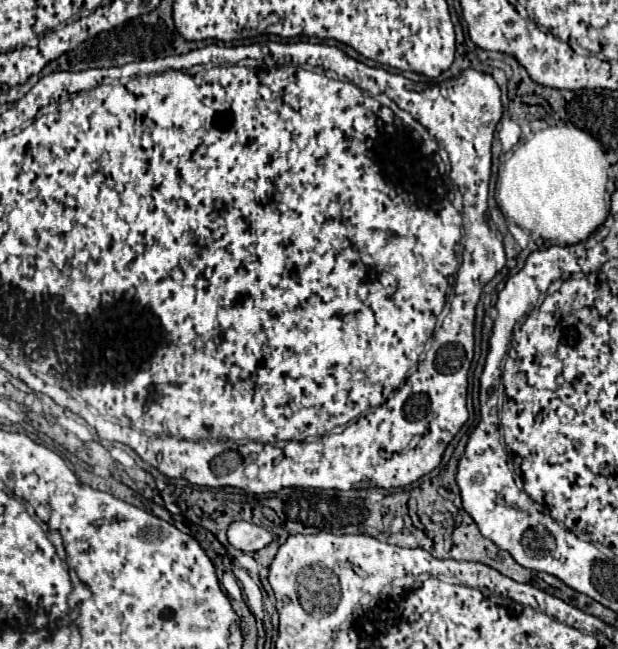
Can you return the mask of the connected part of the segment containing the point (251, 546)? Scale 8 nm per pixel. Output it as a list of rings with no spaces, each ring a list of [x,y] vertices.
[[[236,521],[228,529],[228,541],[240,551],[260,551],[272,539],[274,535],[268,529],[246,521]]]

